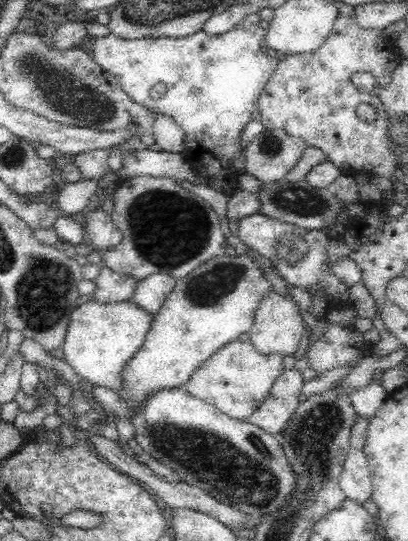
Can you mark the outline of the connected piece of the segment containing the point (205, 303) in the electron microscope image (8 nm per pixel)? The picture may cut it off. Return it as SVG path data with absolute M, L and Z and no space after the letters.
M235 252L226 253L223 257L214 257L211 258L210 261L204 262L204 265L196 266L194 270L190 274L183 276L182 278L176 279L176 284L172 286L171 294L166 298L164 304L159 309L156 315L153 316L152 324L148 334L146 335L145 341L141 345L141 347L136 351L136 354L133 355L131 359L127 362L125 369L121 371L121 386L118 390L113 391L111 388L94 385L92 388L92 396L98 400L98 404L102 404L108 412L112 412L114 416L120 416L120 418L128 418L128 414L130 414L130 408L132 406L136 406L136 404L140 404L142 400L146 400L151 393L158 392L160 389L172 389L176 386L182 387L183 384L188 382L188 378L192 376L200 368L200 365L203 362L206 362L208 358L210 358L217 350L220 350L220 347L226 346L229 342L238 339L238 336L243 332L248 333L252 328L254 311L260 305L262 299L265 298L266 295L269 295L272 292L273 286L272 283L266 278L263 268L255 256L249 254L237 254Z

